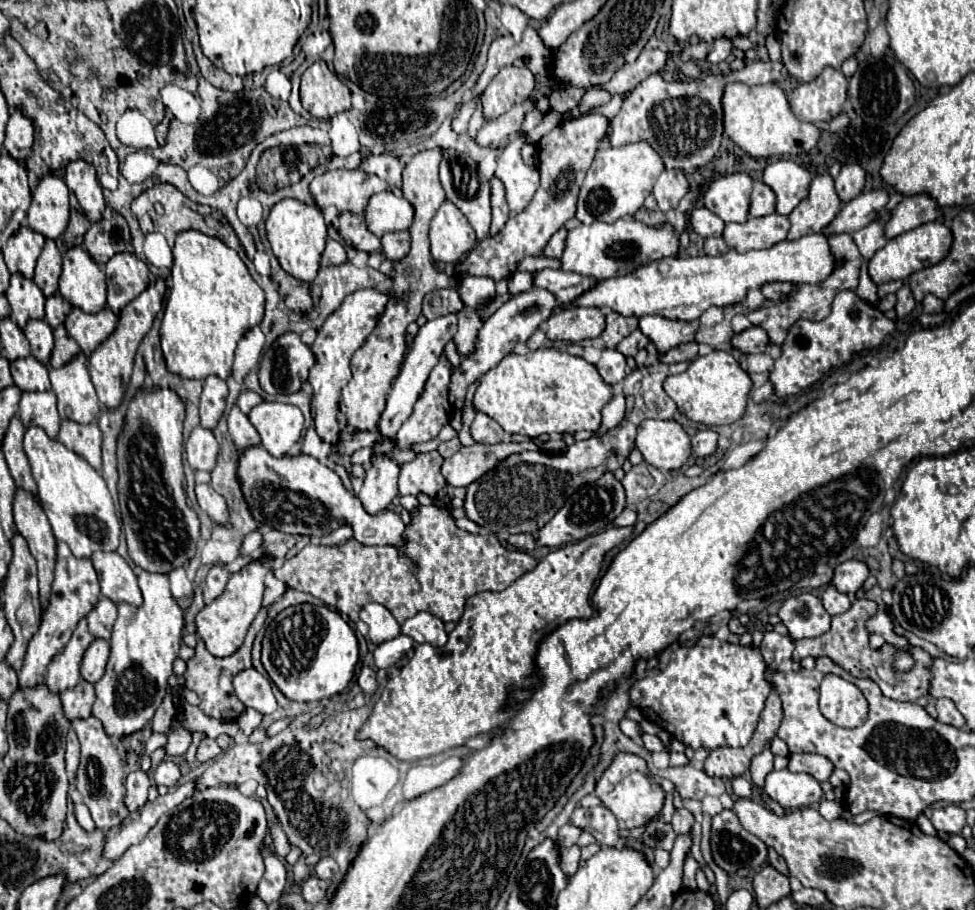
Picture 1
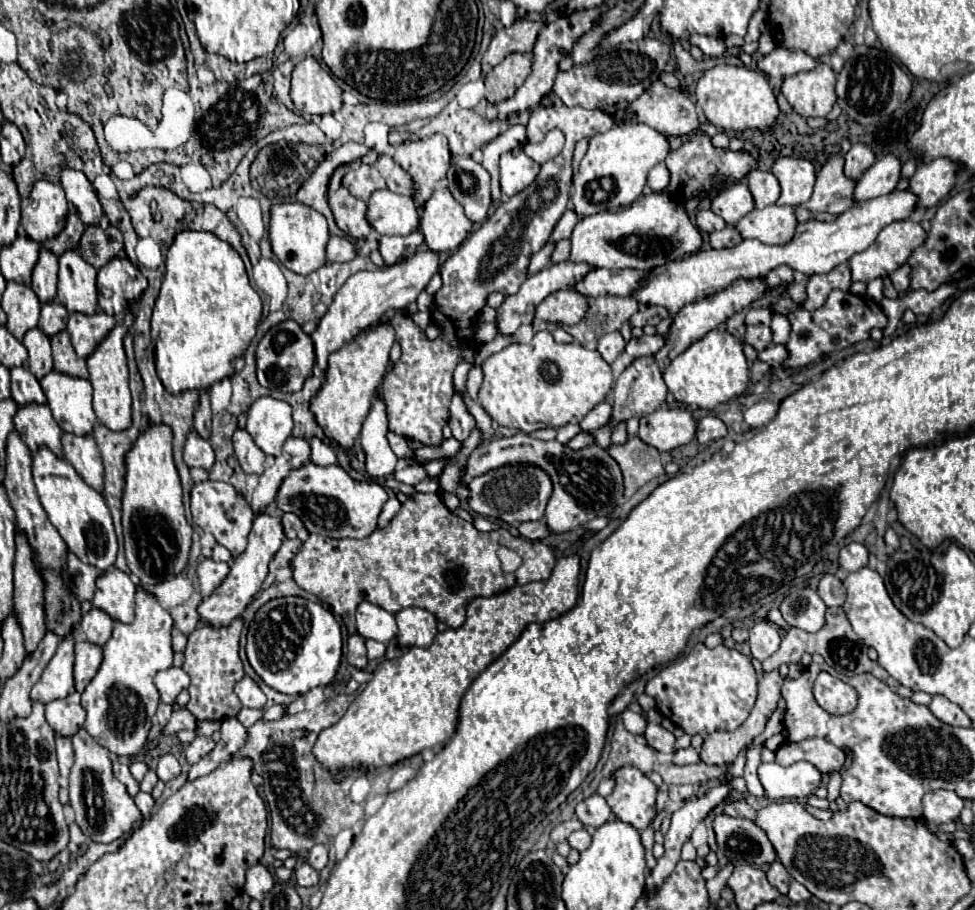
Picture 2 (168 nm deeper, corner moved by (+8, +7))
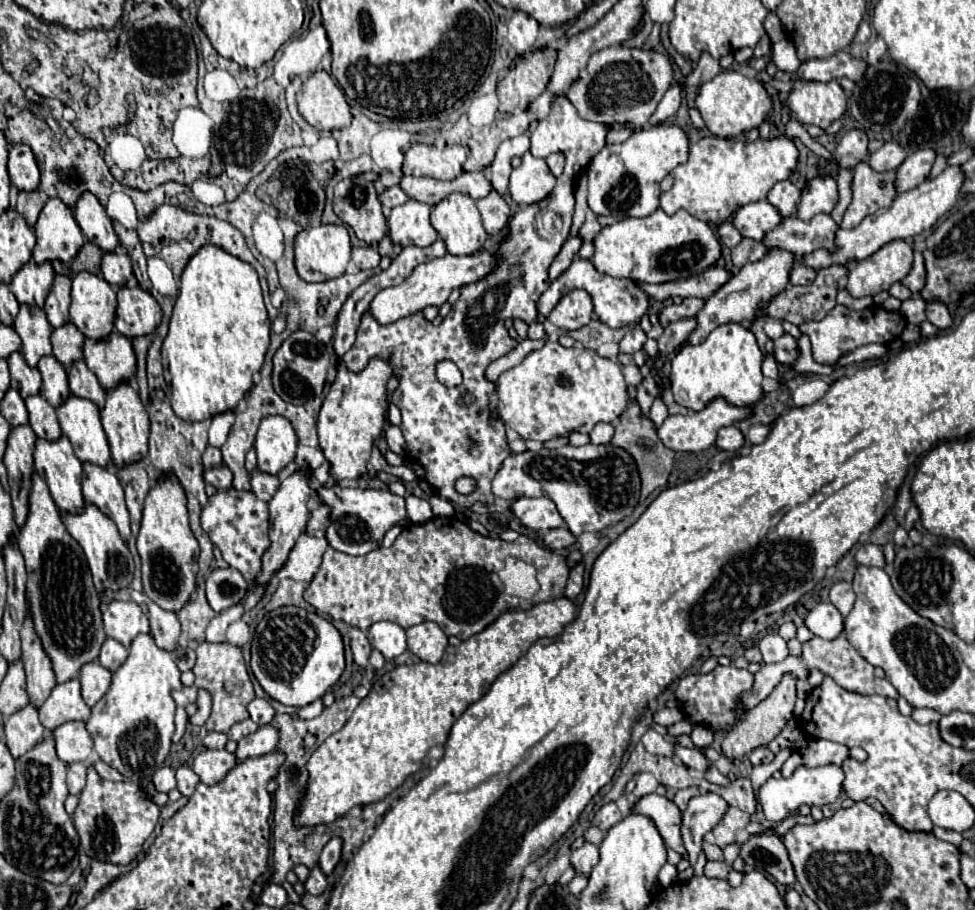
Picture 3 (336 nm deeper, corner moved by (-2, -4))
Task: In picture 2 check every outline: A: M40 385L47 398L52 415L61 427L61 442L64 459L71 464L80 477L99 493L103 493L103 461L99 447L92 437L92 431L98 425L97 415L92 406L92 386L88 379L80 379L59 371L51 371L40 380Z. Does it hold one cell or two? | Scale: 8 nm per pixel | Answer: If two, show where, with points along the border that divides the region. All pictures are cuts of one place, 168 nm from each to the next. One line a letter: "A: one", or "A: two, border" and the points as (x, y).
A: two, border (62, 432), (77, 434), (91, 435)

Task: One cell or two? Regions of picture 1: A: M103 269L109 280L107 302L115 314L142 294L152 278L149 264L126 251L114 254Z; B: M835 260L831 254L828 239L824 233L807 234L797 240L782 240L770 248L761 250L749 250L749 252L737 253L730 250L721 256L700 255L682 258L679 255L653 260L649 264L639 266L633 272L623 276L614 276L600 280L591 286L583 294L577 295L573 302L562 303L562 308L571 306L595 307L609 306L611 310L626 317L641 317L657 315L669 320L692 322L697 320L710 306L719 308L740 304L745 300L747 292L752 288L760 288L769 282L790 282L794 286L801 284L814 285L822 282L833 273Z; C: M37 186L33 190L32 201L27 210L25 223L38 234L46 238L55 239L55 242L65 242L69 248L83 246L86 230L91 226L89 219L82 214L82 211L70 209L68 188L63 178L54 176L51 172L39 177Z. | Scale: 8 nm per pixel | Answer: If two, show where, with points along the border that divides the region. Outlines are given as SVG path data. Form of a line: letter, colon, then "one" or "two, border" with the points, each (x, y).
A: one
B: one
C: two, border (70, 209), (66, 226), (56, 239)

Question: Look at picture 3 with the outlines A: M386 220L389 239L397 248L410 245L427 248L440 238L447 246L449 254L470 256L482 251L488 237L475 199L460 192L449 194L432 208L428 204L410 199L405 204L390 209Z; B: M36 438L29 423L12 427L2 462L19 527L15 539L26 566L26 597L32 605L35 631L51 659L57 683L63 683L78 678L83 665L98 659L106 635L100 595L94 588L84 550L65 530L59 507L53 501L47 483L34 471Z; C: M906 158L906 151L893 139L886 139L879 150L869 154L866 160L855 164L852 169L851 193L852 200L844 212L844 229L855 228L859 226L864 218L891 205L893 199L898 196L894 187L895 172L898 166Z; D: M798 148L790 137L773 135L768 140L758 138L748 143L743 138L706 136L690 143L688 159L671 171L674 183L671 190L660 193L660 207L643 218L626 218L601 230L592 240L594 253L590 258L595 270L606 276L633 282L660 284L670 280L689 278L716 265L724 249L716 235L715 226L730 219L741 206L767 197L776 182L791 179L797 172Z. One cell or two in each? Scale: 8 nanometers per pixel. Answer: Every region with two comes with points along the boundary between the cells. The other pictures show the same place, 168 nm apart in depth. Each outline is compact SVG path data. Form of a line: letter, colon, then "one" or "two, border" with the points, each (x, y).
A: two, border (431, 208), (429, 210), (429, 223), (438, 237)
B: two, border (33, 470), (28, 489), (26, 518), (19, 528)
C: two, border (866, 160), (876, 171), (893, 170)
D: two, border (660, 206), (669, 214), (679, 209), (684, 209), (714, 226)

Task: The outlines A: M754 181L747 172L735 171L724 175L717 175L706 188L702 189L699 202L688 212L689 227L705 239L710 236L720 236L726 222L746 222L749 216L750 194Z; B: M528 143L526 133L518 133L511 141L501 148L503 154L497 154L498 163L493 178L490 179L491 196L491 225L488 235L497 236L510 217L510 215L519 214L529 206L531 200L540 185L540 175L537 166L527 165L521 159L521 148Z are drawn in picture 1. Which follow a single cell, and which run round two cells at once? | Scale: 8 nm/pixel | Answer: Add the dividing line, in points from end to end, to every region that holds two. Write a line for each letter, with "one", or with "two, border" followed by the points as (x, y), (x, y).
A: two, border (699, 203), (711, 209), (725, 222)
B: two, border (495, 177), (504, 188), (505, 200), (511, 213)

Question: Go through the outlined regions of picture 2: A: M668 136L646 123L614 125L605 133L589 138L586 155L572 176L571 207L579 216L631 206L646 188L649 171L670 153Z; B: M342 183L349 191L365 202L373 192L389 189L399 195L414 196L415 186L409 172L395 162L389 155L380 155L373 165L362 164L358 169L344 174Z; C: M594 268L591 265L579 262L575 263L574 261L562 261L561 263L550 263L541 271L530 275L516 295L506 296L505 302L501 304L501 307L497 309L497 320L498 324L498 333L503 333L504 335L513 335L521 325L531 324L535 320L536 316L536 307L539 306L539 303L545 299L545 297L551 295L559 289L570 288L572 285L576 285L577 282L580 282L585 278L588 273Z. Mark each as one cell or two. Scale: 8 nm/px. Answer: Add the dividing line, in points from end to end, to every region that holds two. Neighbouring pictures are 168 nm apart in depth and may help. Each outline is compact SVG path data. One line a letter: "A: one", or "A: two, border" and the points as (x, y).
A: one
B: two, border (371, 166), (385, 181), (386, 188)
C: one

